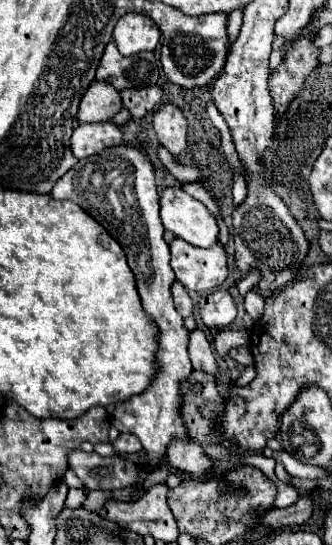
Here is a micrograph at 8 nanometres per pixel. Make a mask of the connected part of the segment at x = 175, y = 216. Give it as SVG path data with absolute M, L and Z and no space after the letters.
M168 187L160 197L160 217L166 231L196 245L210 247L218 241L220 227L214 215L188 193Z

